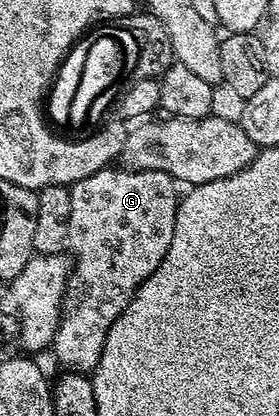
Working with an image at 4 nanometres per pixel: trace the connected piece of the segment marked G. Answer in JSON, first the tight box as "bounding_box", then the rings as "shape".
{"bounding_box":[52,166,180,374],"shape":[[[109,166],[102,168],[98,173],[88,174],[88,178],[80,178],[74,184],[69,185],[70,197],[72,198],[72,211],[68,217],[68,234],[66,235],[66,248],[72,257],[72,272],[76,277],[76,284],[82,288],[78,288],[69,293],[68,299],[62,305],[62,321],[58,324],[58,329],[54,335],[52,345],[52,353],[63,365],[63,369],[71,372],[81,372],[83,374],[93,373],[95,366],[98,365],[98,356],[102,352],[102,344],[106,341],[108,330],[112,326],[112,322],[121,314],[123,308],[130,302],[131,296],[137,292],[140,285],[147,280],[156,270],[156,266],[160,266],[160,262],[164,262],[164,254],[168,254],[168,246],[172,242],[172,234],[176,226],[176,210],[178,209],[178,201],[180,199],[179,185],[173,176],[169,176],[166,172],[160,170],[127,170],[122,166]]]}

